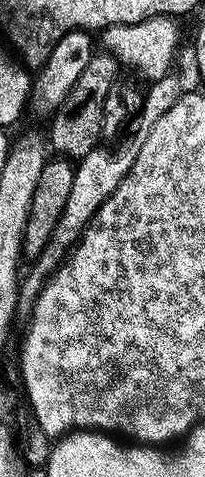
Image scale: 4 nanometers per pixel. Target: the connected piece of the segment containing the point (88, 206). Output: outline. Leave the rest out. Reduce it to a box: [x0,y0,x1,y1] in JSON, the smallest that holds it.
[16,74,184,322]

